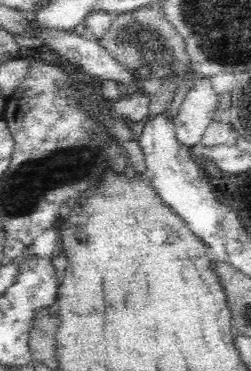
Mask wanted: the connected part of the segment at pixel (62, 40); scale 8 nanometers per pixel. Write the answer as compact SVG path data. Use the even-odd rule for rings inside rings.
M49 30L49 32L43 32L43 34L37 34L36 36L43 38L45 43L51 43L63 58L79 64L82 70L90 75L101 79L114 80L115 82L123 82L128 87L132 82L132 76L128 69L121 66L105 47L101 46L94 38L90 38L89 35L78 35L72 31Z

